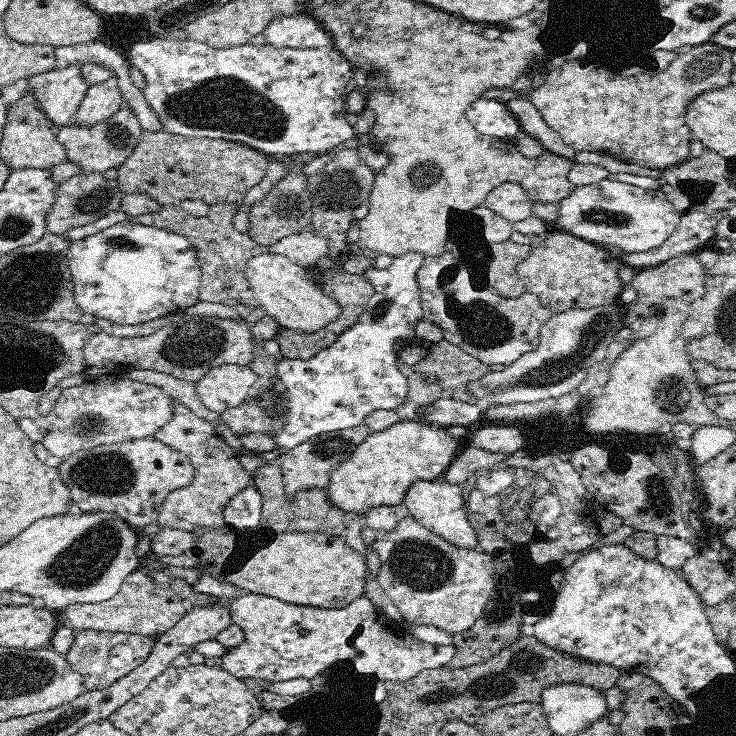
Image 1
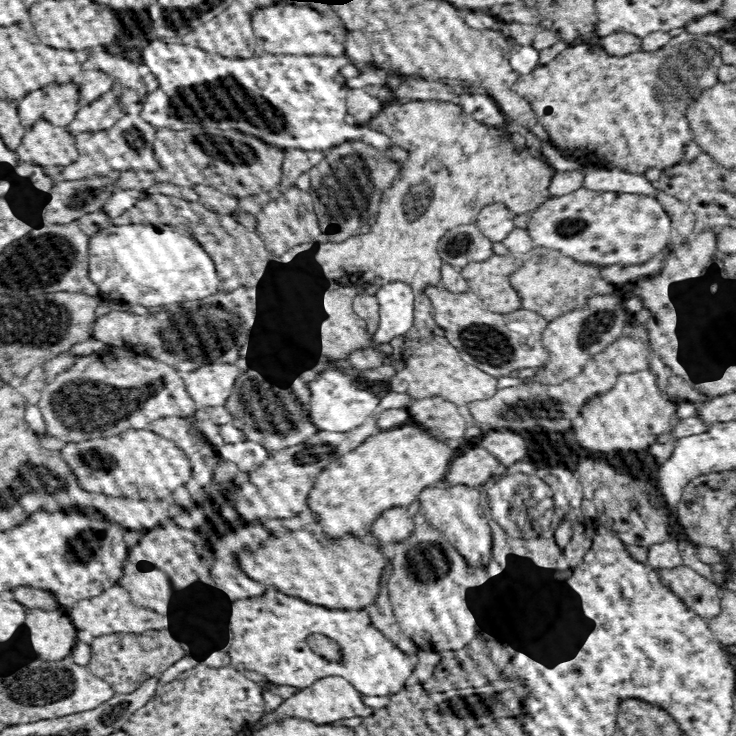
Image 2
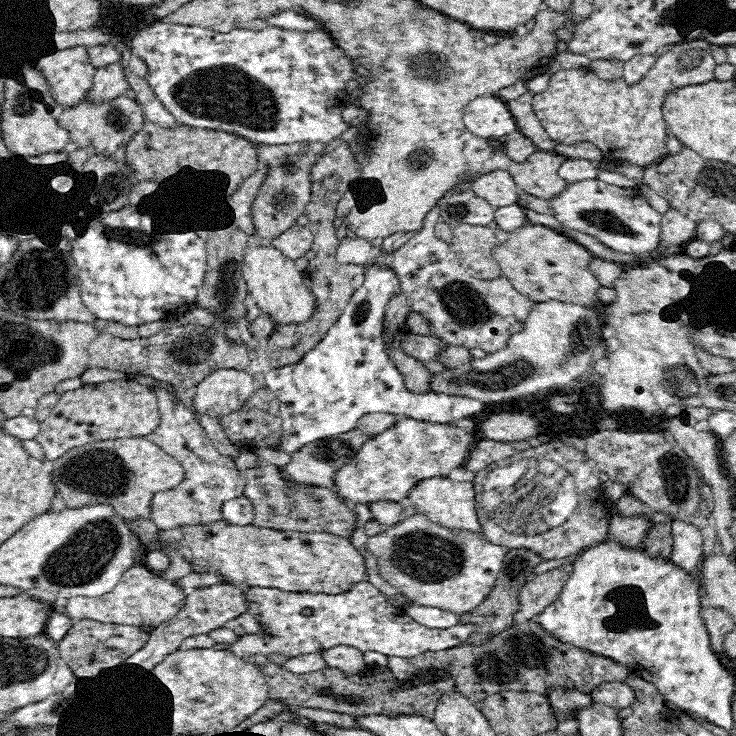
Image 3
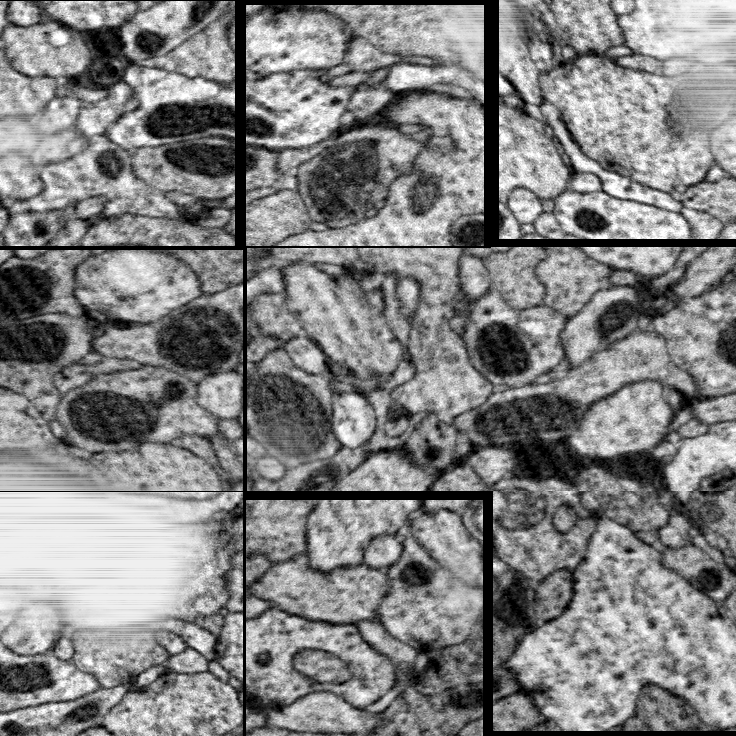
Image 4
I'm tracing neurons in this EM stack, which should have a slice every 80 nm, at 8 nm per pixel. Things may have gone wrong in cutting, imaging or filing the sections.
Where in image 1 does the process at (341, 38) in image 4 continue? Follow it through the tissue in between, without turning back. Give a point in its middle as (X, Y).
(301, 30)

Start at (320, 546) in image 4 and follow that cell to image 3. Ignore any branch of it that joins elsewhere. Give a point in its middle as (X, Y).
(383, 473)

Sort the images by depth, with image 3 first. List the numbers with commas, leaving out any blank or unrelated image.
3, 1, 2, 4

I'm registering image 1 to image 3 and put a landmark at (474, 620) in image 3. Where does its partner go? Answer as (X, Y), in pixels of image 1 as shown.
(471, 633)

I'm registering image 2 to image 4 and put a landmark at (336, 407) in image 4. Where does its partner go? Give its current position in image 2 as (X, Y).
(325, 399)

